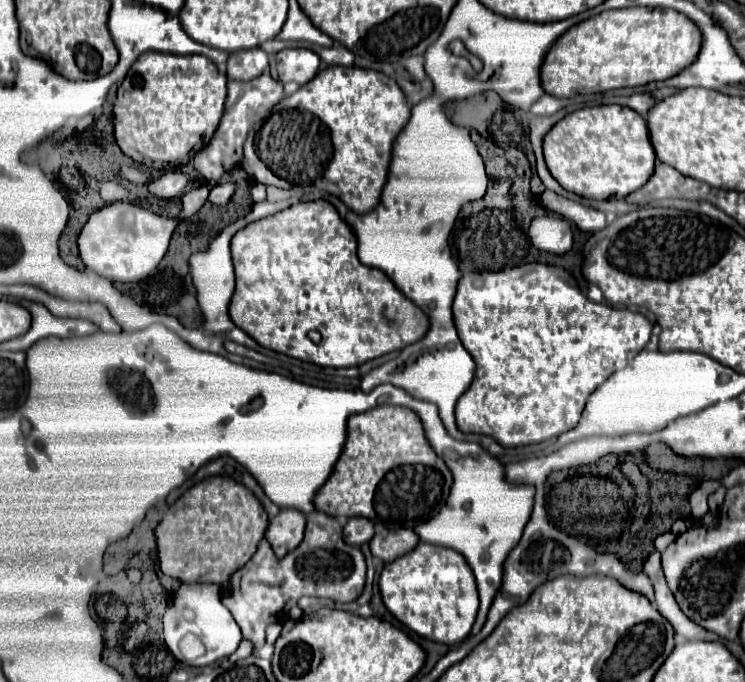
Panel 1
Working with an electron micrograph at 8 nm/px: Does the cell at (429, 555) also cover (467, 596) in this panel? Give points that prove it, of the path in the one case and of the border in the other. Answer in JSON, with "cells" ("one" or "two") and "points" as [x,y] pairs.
{"cells":"one","points":[[452,556],[460,565]]}

